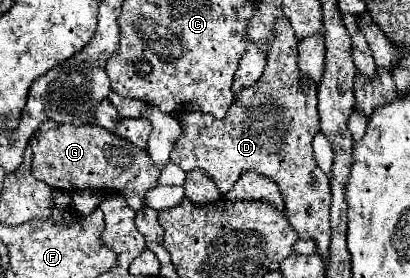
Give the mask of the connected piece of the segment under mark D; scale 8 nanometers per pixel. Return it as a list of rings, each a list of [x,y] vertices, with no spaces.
[[[286,16],[276,22],[274,32],[276,32],[276,36],[268,48],[268,62],[266,62],[262,78],[256,84],[244,88],[240,94],[236,94],[234,104],[226,112],[226,118],[222,118],[222,120],[216,120],[208,114],[194,112],[194,110],[184,112],[182,114],[184,132],[180,136],[180,142],[176,142],[176,146],[174,146],[170,160],[186,172],[196,170],[196,168],[208,172],[214,178],[216,186],[220,186],[218,190],[222,190],[222,194],[230,192],[234,188],[236,180],[240,178],[240,174],[246,170],[256,170],[256,172],[272,178],[280,186],[280,192],[282,192],[284,204],[286,204],[286,214],[288,214],[292,228],[298,232],[298,236],[302,240],[314,240],[316,248],[318,248],[316,254],[320,254],[324,258],[324,262],[328,262],[332,192],[330,192],[330,180],[316,164],[314,152],[312,152],[312,140],[320,132],[320,118],[318,118],[318,110],[316,110],[316,104],[318,104],[316,82],[304,78],[298,70],[298,50],[296,50],[298,40],[292,34],[292,26]]]

